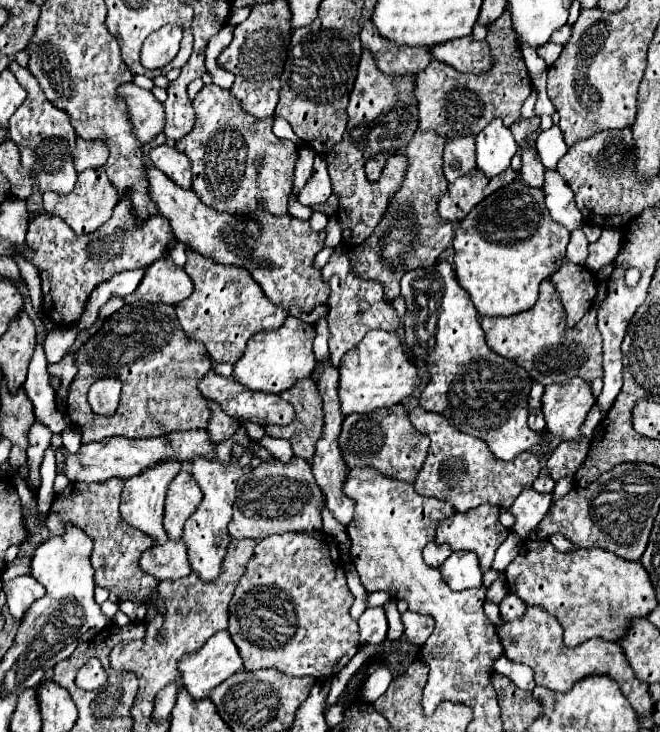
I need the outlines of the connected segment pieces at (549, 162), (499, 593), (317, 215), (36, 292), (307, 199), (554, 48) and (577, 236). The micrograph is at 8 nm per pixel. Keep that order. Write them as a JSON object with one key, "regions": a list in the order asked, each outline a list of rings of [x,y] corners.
{"regions":[[[[553,126],[549,130],[543,130],[537,136],[537,152],[539,152],[539,158],[545,164],[545,168],[555,172],[557,162],[567,152],[567,146],[563,144],[563,132],[557,126]]],[[[497,578],[489,588],[487,588],[487,602],[493,602],[493,604],[499,604],[505,596],[509,594],[509,588],[505,584],[505,578]]],[[[313,212],[313,216],[309,218],[313,232],[323,232],[327,228],[327,222],[329,222],[329,218],[323,212]]],[[[14,252],[12,257],[20,268],[21,276],[24,279],[31,304],[36,311],[42,310],[43,293],[41,287],[41,278],[38,269],[27,261],[20,253]]],[[[321,154],[315,158],[313,166],[313,176],[307,182],[307,186],[299,194],[299,202],[303,206],[315,206],[315,204],[325,204],[327,198],[331,196],[331,180],[327,174],[327,164]]],[[[547,42],[545,46],[541,46],[539,50],[537,50],[537,54],[545,60],[545,64],[551,66],[555,60],[557,60],[557,56],[561,54],[561,46],[557,46],[557,44],[553,44],[553,42]]],[[[582,229],[573,230],[567,245],[567,258],[577,264],[585,264],[587,258],[587,238]]]]}

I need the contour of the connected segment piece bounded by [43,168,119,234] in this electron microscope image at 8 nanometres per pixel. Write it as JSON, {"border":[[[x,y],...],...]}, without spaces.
{"border":[[[97,168],[97,170],[81,172],[75,184],[75,190],[69,196],[57,196],[57,192],[45,192],[43,208],[47,214],[63,218],[73,228],[75,234],[89,234],[89,232],[95,232],[111,218],[117,200],[119,200],[119,190],[109,182],[105,170]]]}

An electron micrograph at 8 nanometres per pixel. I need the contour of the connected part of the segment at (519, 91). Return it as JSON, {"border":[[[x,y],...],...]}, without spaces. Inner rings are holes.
{"border":[[[503,12],[489,26],[489,46],[495,64],[485,74],[463,74],[449,64],[431,60],[425,72],[417,76],[413,98],[419,110],[419,130],[435,130],[441,138],[453,140],[461,136],[477,136],[493,118],[501,118],[511,126],[521,116],[521,106],[531,94],[531,80],[521,50],[513,36],[509,14]]]}

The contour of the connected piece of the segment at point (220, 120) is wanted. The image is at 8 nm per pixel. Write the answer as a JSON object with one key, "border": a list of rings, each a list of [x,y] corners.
{"border":[[[205,84],[193,100],[195,108],[195,126],[193,132],[185,134],[181,140],[175,142],[175,148],[193,164],[193,190],[199,194],[201,202],[217,212],[227,212],[233,216],[249,216],[255,214],[261,206],[265,212],[273,216],[287,214],[287,202],[291,194],[291,178],[293,178],[293,164],[297,158],[297,146],[289,140],[277,138],[271,130],[273,118],[269,120],[253,120],[247,112],[241,110],[237,100],[233,100],[229,90],[219,88],[217,84]]]}

